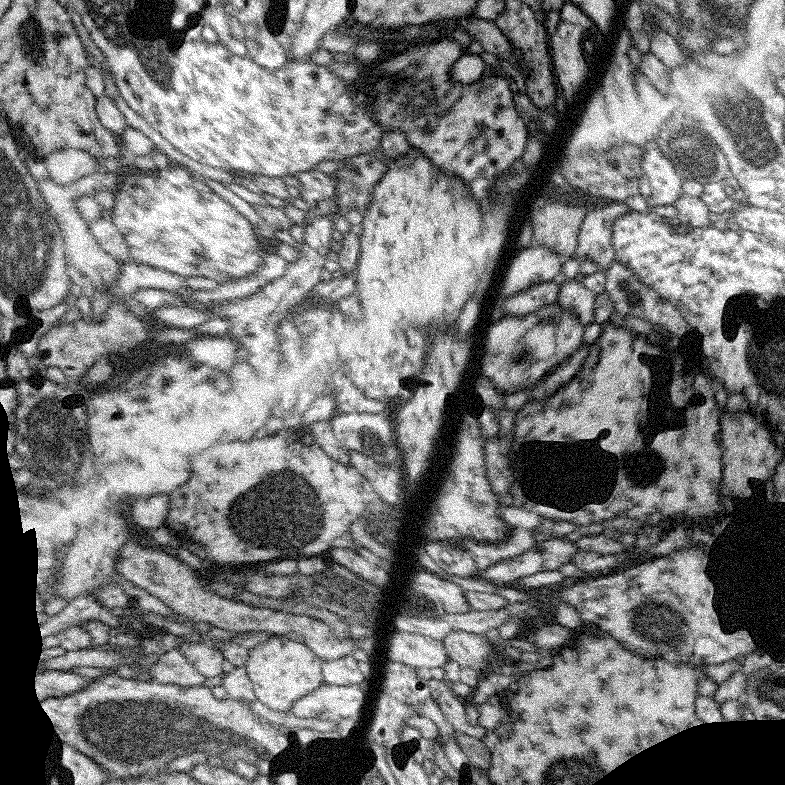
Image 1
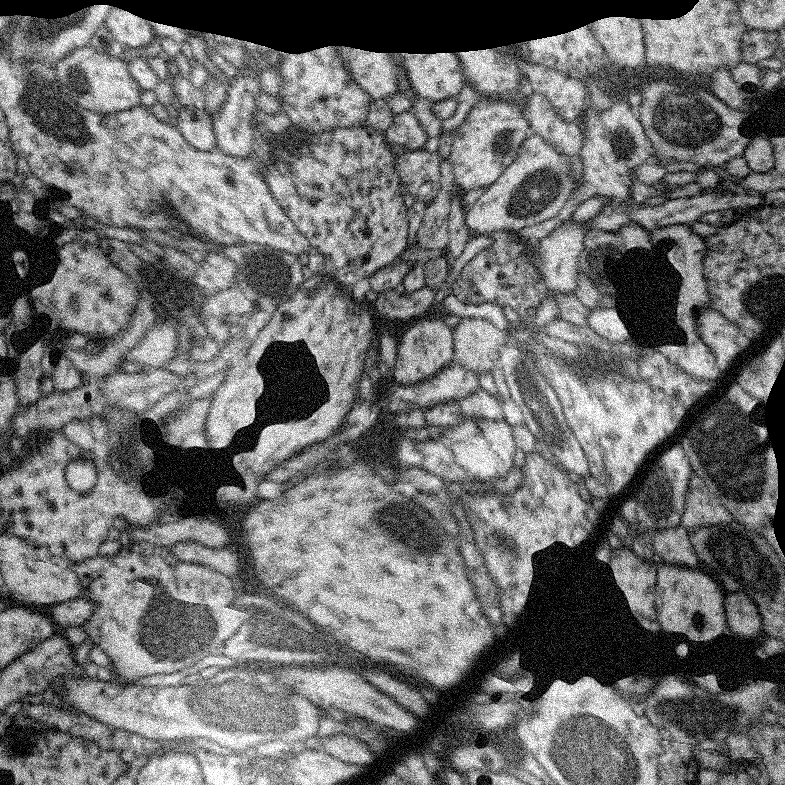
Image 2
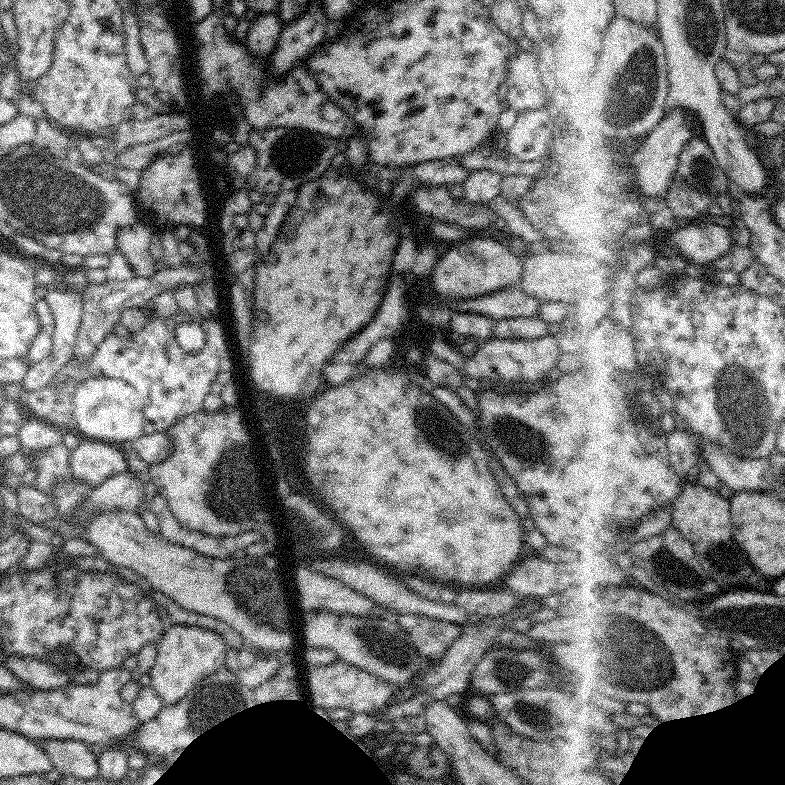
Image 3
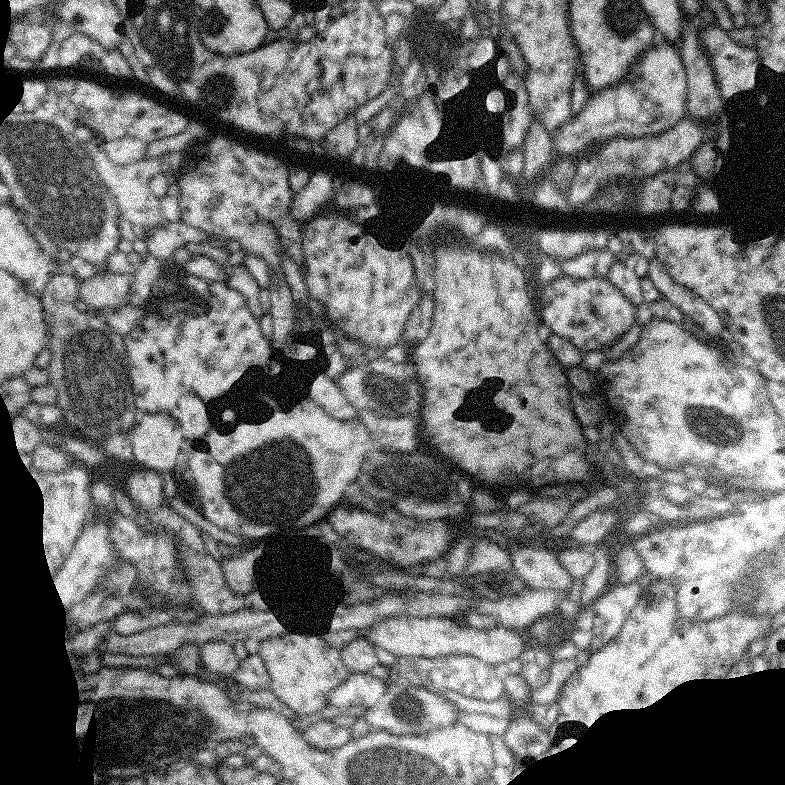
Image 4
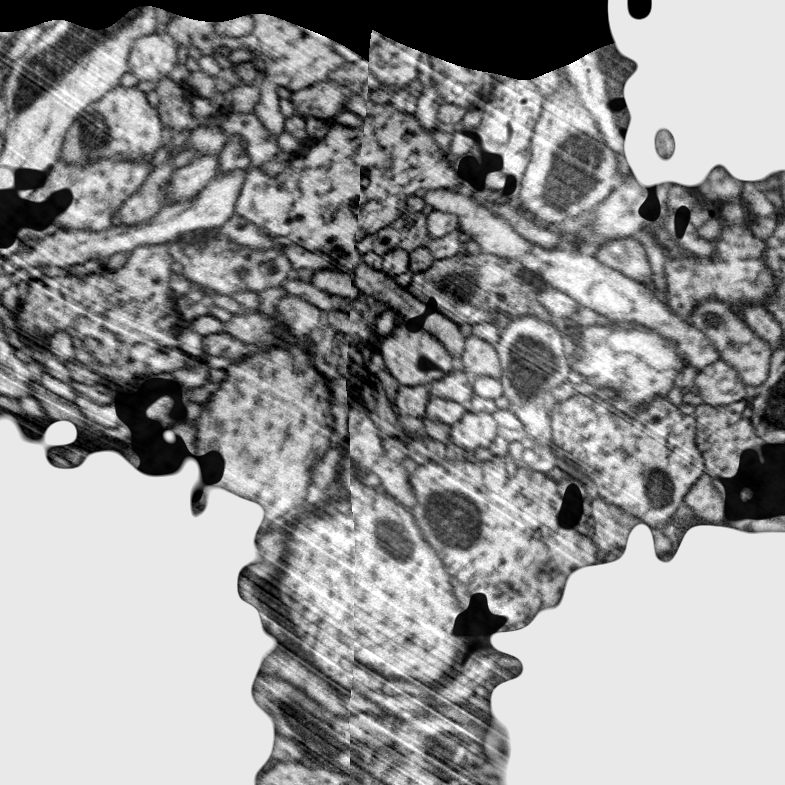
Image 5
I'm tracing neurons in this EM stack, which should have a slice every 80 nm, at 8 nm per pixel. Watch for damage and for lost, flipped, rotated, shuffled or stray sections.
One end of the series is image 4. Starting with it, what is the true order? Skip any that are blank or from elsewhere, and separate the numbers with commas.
4, 1, 2, 3, 5

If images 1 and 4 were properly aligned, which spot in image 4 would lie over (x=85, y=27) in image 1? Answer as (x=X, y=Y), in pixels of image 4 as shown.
(x=146, y=68)

